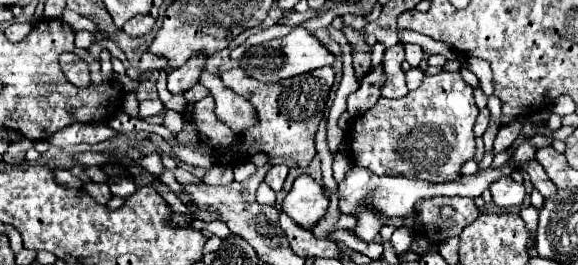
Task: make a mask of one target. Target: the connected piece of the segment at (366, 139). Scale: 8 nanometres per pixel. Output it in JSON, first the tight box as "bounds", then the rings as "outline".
{"bounds":[348,71,478,183],"outline":[[[440,71],[438,75],[424,77],[422,85],[416,91],[410,91],[400,99],[380,97],[378,103],[366,113],[354,117],[352,127],[348,131],[348,147],[354,165],[366,167],[376,175],[402,175],[408,179],[424,179],[430,183],[446,183],[460,179],[460,169],[466,161],[474,157],[476,141],[474,141],[474,121],[478,117],[478,107],[472,97],[472,87],[464,83],[460,73]]]}

